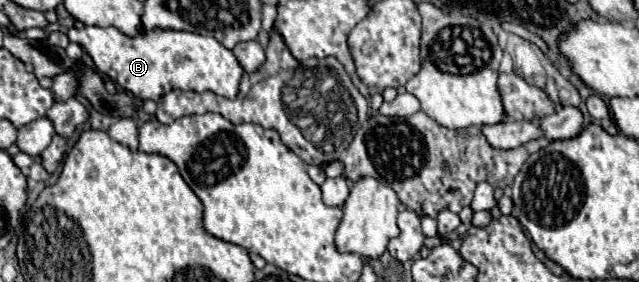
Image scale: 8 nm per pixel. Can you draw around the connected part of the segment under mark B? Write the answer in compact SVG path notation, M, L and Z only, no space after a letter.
M84 26L79 30L71 27L67 36L71 42L79 43L81 47L85 47L89 51L93 63L97 65L97 69L101 73L105 73L107 77L117 81L125 91L133 93L139 99L159 101L159 97L163 97L163 93L169 93L171 89L197 91L197 93L213 91L213 93L223 95L227 99L235 99L239 93L239 81L241 81L243 69L237 63L235 55L211 37L201 37L201 35L189 33L189 31L161 31L161 29L155 29L155 31L141 35L141 37L125 37L115 27L103 29L103 27L98 26Z

